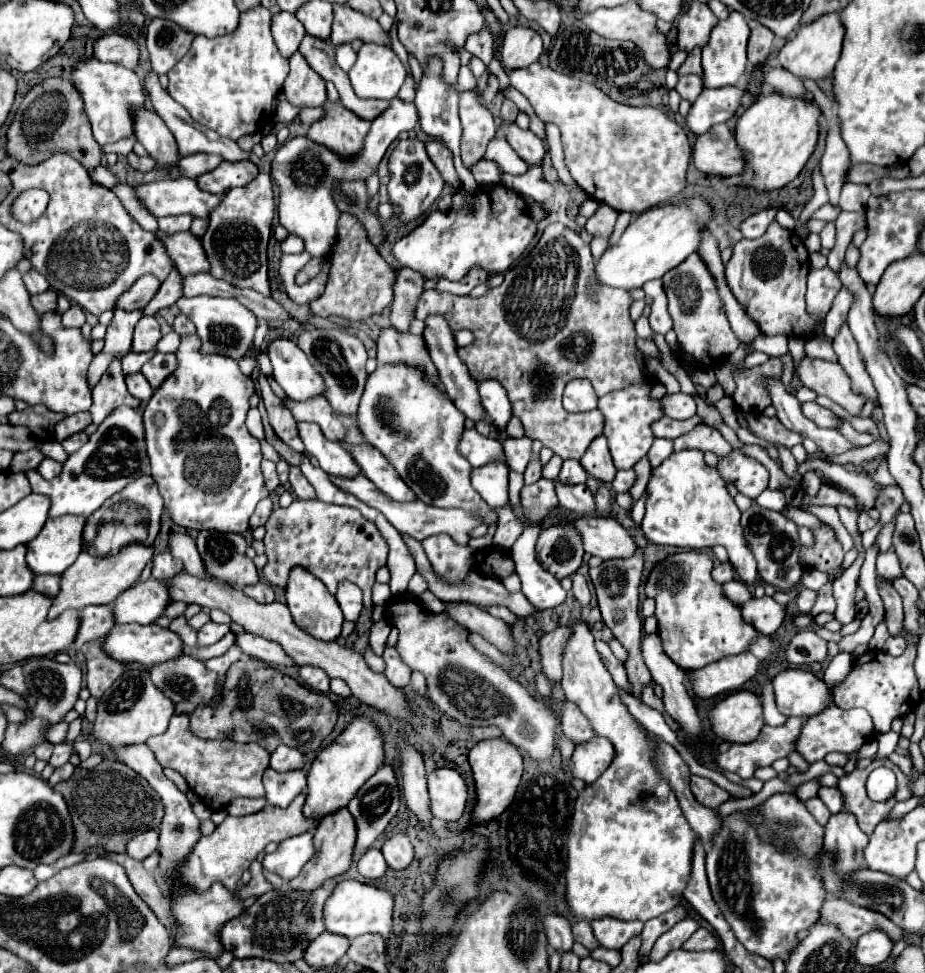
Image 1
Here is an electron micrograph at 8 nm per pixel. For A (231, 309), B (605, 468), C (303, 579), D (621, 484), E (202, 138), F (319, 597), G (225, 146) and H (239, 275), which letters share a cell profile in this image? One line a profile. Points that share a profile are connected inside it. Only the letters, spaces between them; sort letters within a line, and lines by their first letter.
A
B
C F
D
E G
H

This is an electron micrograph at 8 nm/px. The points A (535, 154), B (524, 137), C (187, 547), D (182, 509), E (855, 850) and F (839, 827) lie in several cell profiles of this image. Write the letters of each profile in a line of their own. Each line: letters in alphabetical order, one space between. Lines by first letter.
A B
C
D
E F

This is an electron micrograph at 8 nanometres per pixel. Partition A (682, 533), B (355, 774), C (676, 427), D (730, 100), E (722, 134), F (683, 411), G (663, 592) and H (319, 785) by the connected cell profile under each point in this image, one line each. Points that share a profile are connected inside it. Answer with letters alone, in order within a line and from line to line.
A
B H
C
D
E
F
G

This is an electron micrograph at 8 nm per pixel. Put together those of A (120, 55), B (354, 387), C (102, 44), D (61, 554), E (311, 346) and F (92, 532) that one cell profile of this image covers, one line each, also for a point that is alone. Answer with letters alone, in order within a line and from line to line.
A C
B E
D
F

